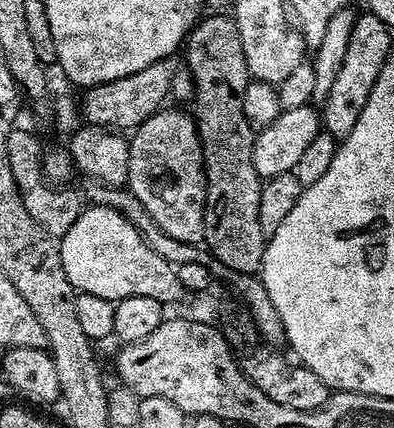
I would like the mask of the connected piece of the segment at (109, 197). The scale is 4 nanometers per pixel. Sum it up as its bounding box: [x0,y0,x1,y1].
[87,182,286,346]

